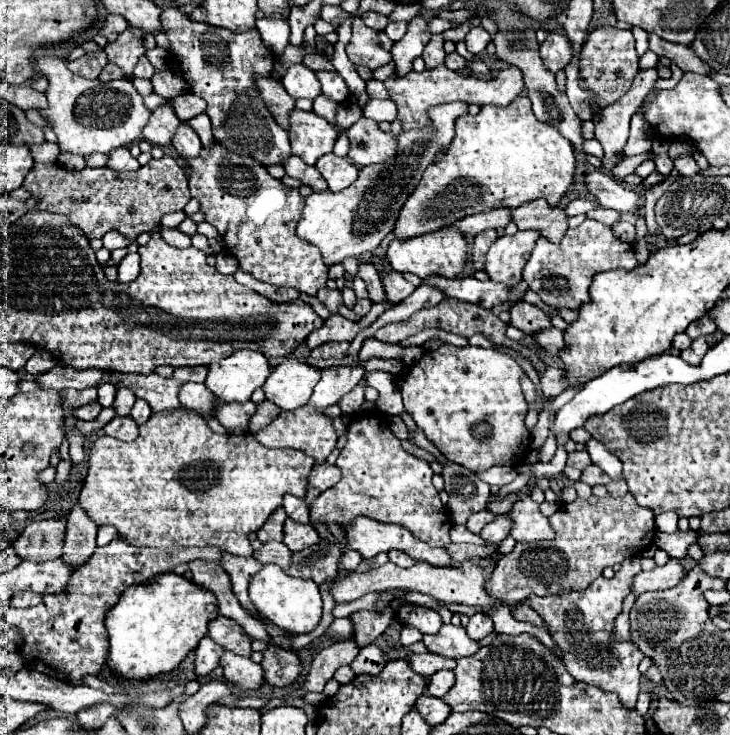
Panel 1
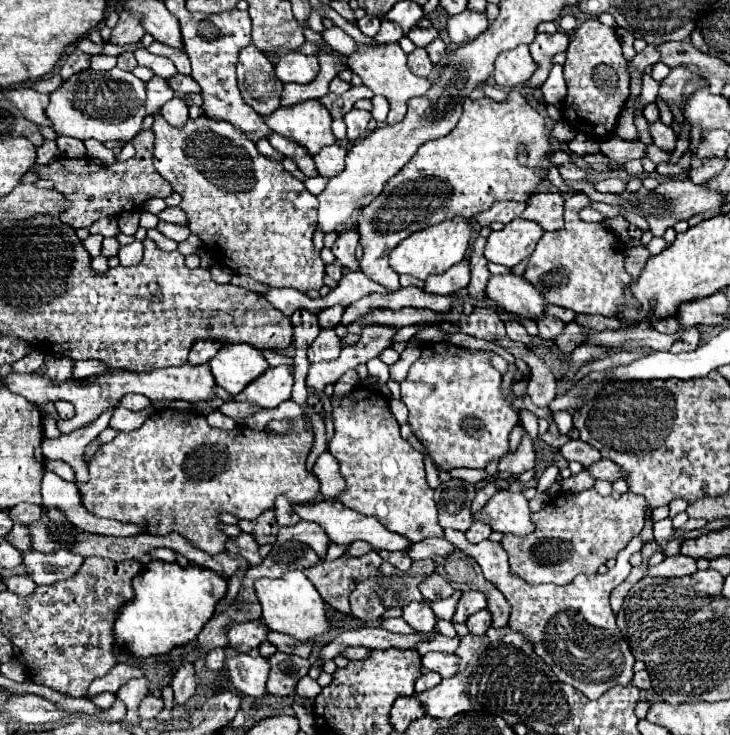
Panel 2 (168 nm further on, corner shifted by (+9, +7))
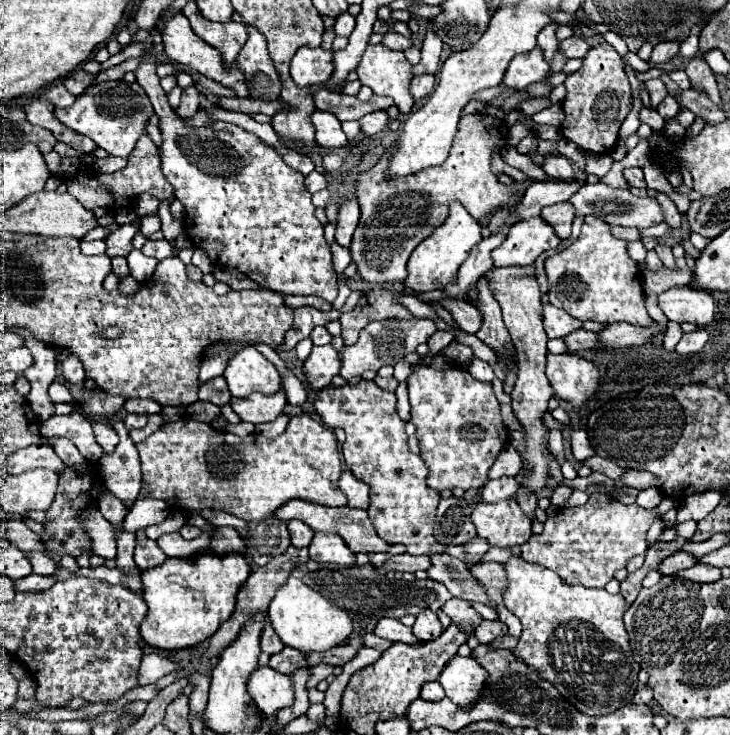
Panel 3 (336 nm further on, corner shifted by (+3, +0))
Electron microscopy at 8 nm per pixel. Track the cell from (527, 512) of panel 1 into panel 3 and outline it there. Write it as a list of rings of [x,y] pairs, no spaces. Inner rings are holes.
[[[515,499],[477,503],[471,521],[477,527],[477,535],[497,547],[521,545],[531,537],[531,521]]]

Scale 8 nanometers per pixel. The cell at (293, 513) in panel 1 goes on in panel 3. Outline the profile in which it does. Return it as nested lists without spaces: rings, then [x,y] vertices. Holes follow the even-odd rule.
[[[291,519],[287,525],[289,525],[289,533],[291,533],[291,543],[295,547],[307,547],[311,543],[311,537],[313,537],[311,527],[307,527],[299,519]]]

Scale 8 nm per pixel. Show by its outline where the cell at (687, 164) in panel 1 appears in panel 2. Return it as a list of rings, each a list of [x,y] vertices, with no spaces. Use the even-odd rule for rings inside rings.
[[[661,120],[651,122],[651,124],[649,124],[649,132],[651,132],[651,136],[653,136],[653,144],[655,144],[655,146],[659,146],[659,148],[663,148],[663,150],[673,150],[673,148],[675,148],[677,138],[675,138],[673,130],[671,130],[669,126],[665,126]]]

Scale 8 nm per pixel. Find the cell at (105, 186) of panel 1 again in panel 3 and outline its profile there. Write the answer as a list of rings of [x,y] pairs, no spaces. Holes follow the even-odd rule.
[[[147,133],[137,141],[137,149],[129,155],[127,161],[129,161],[127,167],[117,173],[105,175],[105,173],[97,173],[97,171],[81,171],[81,173],[71,175],[69,179],[65,179],[67,193],[73,195],[77,201],[81,201],[83,207],[87,207],[87,211],[91,211],[91,213],[95,213],[97,207],[103,207],[109,213],[117,213],[119,209],[131,207],[141,193],[149,193],[149,195],[157,197],[159,201],[173,199],[173,187],[161,173],[161,159],[159,159],[157,145],[151,141],[151,137]]]

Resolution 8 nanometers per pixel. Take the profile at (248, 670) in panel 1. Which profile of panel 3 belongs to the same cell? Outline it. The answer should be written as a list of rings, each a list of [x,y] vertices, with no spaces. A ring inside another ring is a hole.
[[[257,667],[247,681],[247,691],[263,715],[275,715],[281,707],[293,703],[289,675],[271,671],[271,667]]]

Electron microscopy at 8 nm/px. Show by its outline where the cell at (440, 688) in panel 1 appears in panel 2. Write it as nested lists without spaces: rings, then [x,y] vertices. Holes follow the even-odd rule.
[[[425,672],[425,674],[421,674],[421,676],[417,678],[415,690],[417,690],[417,692],[425,692],[425,690],[437,686],[439,682],[441,682],[441,676],[437,676],[437,672]]]

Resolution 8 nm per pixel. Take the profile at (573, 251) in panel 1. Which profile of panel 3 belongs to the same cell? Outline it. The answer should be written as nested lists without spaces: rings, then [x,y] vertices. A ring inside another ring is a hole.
[[[587,215],[577,241],[573,241],[561,253],[545,259],[549,301],[581,321],[625,321],[641,327],[653,325],[653,319],[645,309],[645,293],[641,289],[637,263],[627,255],[625,245],[627,241],[611,235],[609,225],[603,219]]]

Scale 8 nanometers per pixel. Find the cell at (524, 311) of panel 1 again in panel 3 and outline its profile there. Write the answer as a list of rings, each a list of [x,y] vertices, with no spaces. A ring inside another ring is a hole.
[[[579,329],[579,331],[573,331],[571,335],[565,335],[563,341],[567,345],[567,351],[571,351],[571,353],[597,347],[597,335],[591,331],[585,331],[585,329]]]

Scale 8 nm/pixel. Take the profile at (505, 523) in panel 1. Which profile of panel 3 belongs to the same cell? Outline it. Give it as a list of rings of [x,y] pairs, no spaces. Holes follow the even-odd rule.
[[[475,537],[475,539],[471,539],[471,543],[467,543],[465,545],[465,551],[471,555],[471,559],[467,559],[465,563],[467,563],[467,567],[471,567],[471,565],[475,565],[475,563],[479,563],[479,559],[483,557],[483,553],[487,553],[489,551],[489,543],[487,543],[487,539],[479,539],[479,537]]]

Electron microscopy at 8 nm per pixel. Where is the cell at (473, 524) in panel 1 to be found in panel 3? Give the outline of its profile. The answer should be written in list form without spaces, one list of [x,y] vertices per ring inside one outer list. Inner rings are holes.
[[[501,477],[501,479],[493,479],[485,485],[485,489],[481,491],[481,499],[485,503],[497,503],[503,499],[511,499],[515,497],[519,485],[513,477]]]

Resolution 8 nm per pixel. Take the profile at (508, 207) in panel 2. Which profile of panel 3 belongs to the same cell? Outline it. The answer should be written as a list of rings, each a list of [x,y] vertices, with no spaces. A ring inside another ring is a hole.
[[[535,181],[523,195],[523,201],[517,203],[515,213],[519,221],[531,219],[531,217],[539,217],[541,209],[547,205],[555,205],[559,201],[569,201],[569,197],[573,193],[577,193],[577,189],[583,183],[579,181]]]

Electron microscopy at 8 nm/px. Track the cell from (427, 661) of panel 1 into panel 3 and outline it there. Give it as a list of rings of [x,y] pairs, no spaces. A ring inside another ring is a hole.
[[[455,655],[447,667],[443,667],[439,675],[439,683],[445,689],[445,695],[457,703],[459,707],[467,707],[467,703],[475,703],[479,691],[485,683],[487,671],[473,657]]]

